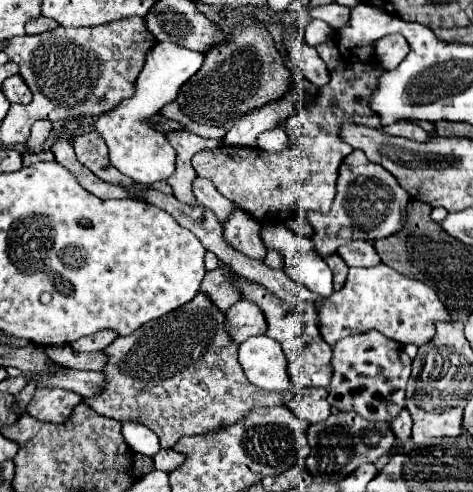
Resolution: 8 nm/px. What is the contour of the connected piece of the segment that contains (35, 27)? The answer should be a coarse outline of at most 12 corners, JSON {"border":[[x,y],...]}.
{"border":[[36,17],[28,21],[26,33],[38,35],[56,29],[54,19]]}

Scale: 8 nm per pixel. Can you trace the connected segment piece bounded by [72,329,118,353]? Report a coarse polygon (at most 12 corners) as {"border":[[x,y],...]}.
{"border":[[112,329],[82,337],[72,343],[74,351],[102,351],[118,333]]}

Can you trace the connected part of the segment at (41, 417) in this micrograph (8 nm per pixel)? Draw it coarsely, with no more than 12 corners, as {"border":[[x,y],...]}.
{"border":[[36,389],[28,413],[62,423],[82,401],[64,389]]}

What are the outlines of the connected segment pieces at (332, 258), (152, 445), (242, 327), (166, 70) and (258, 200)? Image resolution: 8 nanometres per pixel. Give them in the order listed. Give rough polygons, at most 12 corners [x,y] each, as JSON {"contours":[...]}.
{"contours":[[[336,253],[324,257],[334,273],[334,291],[344,287],[348,265]],[[136,421],[122,423],[130,449],[154,457],[160,441]],[[250,301],[226,311],[234,343],[266,333],[266,319]],[[164,41],[136,93],[96,119],[110,163],[137,183],[167,180],[176,149],[148,121],[202,67]],[[342,63],[280,153],[226,145],[198,177],[254,219],[330,211],[352,151],[340,125],[380,127],[380,65]]]}

